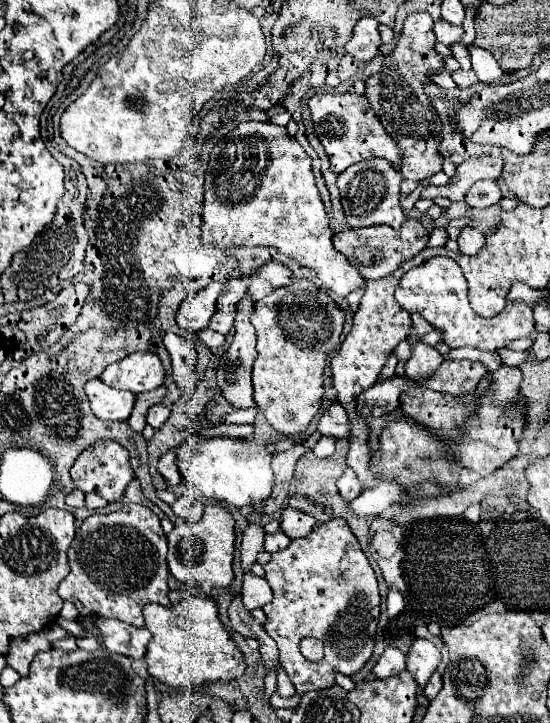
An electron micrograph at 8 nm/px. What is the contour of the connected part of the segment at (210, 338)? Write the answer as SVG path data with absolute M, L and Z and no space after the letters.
M203 328L203 332L197 332L197 336L209 350L217 350L225 342L225 336L213 332L211 328Z

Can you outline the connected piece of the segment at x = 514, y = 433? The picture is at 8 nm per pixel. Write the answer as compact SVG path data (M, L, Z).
M501 364L499 370L493 372L493 384L487 396L481 398L475 398L473 394L451 396L411 384L401 396L401 408L411 420L417 420L419 424L425 424L433 432L451 438L455 442L453 452L459 456L461 466L477 472L479 476L489 476L493 474L493 470L501 468L517 454L515 440L521 436L525 426L519 384L521 370Z

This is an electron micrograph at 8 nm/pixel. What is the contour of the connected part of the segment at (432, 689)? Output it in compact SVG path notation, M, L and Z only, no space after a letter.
M435 672L435 674L431 676L431 680L429 680L429 684L423 688L425 698L433 700L433 696L435 696L435 694L441 690L441 686L443 686L443 682L441 682L441 674L439 674L439 672Z

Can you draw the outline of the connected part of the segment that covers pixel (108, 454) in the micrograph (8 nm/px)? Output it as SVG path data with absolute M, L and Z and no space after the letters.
M109 440L107 442L97 442L77 458L75 466L71 468L71 478L73 478L75 486L79 490L83 490L85 494L87 492L97 492L105 500L115 502L115 500L121 498L121 494L125 492L127 484L133 480L127 450L123 446L119 446L117 442L109 442Z

